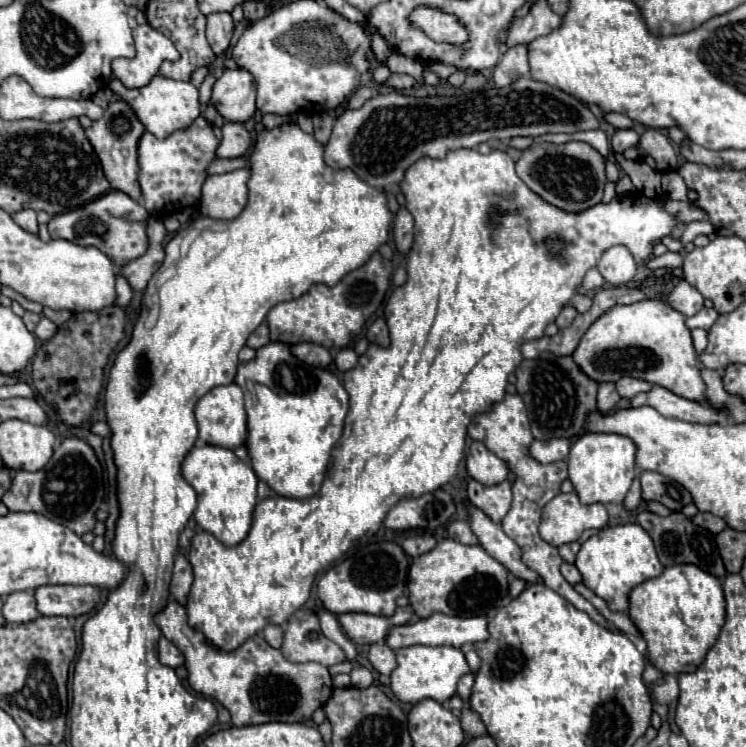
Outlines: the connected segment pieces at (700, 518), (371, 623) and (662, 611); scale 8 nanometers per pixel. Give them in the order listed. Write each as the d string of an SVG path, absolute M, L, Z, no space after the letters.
M697 512L693 518L693 524L713 532L713 534L719 534L723 528L725 528L725 520L719 518L719 516L713 516L713 514L703 514L703 512Z
M411 606L397 608L393 616L373 616L373 614L339 614L339 622L345 634L355 644L375 644L383 642L393 626L403 626L411 620Z
M693 564L665 568L661 576L635 586L629 594L629 618L647 642L649 662L663 674L695 672L715 644L725 622L721 580Z

